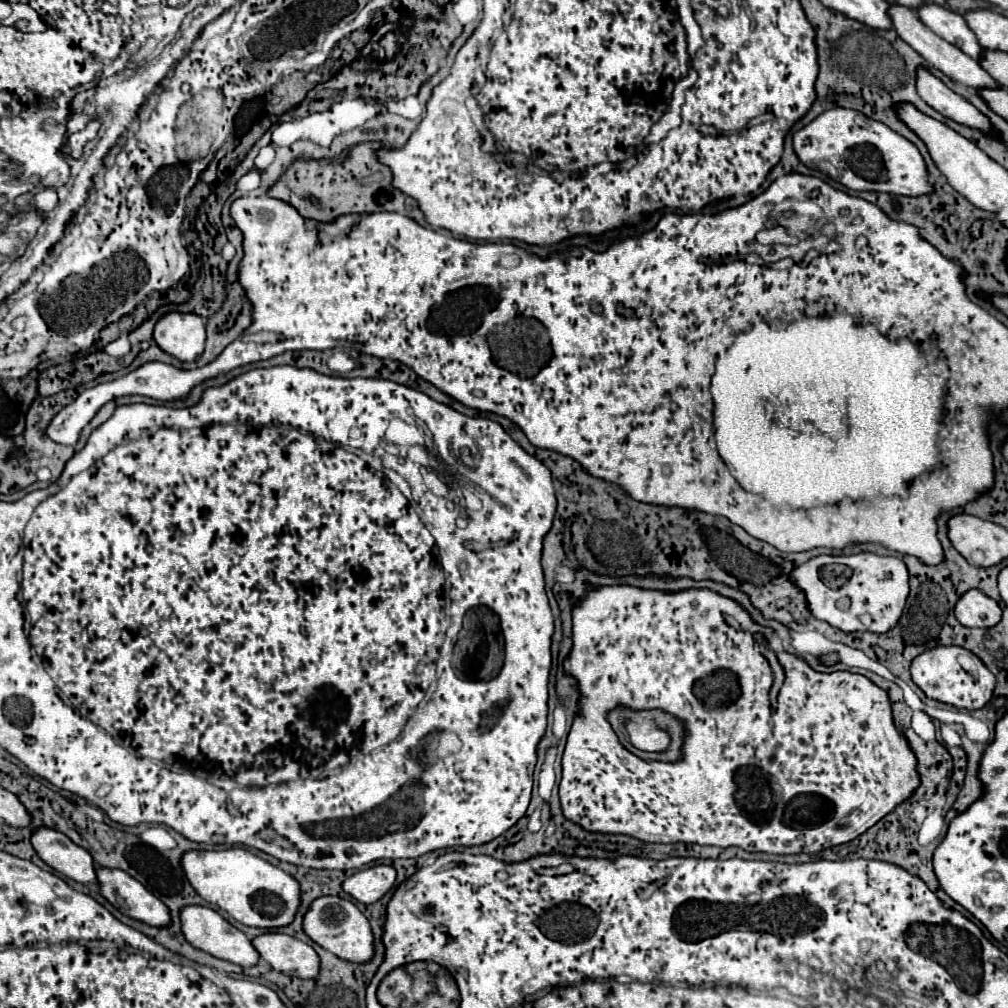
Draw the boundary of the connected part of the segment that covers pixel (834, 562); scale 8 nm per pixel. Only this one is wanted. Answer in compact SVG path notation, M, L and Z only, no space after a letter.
M857 553L851 557L833 557L833 555L819 555L803 563L793 571L793 581L805 591L807 603L811 613L817 619L827 621L829 625L841 631L873 631L873 633L887 633L893 629L903 613L907 595L909 595L909 573L907 565L897 557L879 557L875 553Z

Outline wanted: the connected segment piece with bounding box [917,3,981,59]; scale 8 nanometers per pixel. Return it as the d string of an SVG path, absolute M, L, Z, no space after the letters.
M937 3L923 5L923 9L917 9L917 15L933 33L937 33L945 41L957 45L969 57L979 59L981 45L977 43L975 33L967 27L963 15L949 11L949 9L943 9Z

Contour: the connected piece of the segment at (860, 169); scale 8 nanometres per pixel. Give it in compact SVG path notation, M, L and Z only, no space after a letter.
M827 109L793 135L793 149L803 165L829 173L853 191L883 191L893 195L925 195L931 191L927 167L919 149L887 125L853 109Z

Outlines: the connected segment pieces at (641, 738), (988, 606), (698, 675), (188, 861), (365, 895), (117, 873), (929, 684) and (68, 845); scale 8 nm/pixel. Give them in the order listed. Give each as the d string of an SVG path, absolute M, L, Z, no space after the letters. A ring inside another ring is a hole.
M629 723L627 731L629 731L631 743L643 751L663 751L669 743L669 735L657 727L653 727L649 733L643 733L643 731L639 731L639 727L635 723Z
M969 589L955 605L955 617L965 627L993 627L1001 619L1001 607L979 589Z
M605 585L605 587L587 587L585 595L573 603L573 611L571 611L571 619L573 619L573 649L569 651L569 655L565 657L563 661L563 671L565 675L571 675L575 681L577 681L577 691L579 691L579 701L577 701L577 715L573 719L573 725L569 729L569 735L567 735L567 745L565 745L565 751L563 751L563 761L561 761L561 767L563 767L563 777L561 777L561 783L559 783L559 801L561 801L561 811L565 815L565 819L569 821L575 821L579 827L583 829L591 829L591 833L623 833L623 835L629 835L629 837L635 837L643 843L699 843L699 845L715 845L715 847L721 847L721 849L727 849L727 847L741 847L745 851L751 851L751 853L773 853L773 855L797 855L797 853L819 853L823 849L829 849L829 847L835 847L835 845L843 845L843 843L849 843L853 839L857 839L859 835L863 835L867 829L871 829L877 821L881 821L885 815L889 815L895 805L901 805L903 801L907 801L907 797L911 797L911 793L915 793L915 789L919 787L919 771L915 769L915 753L911 753L911 747L907 745L907 739L903 737L903 733L897 731L895 723L893 723L893 715L891 715L891 703L889 703L889 695L877 687L871 679L867 679L865 675L859 675L859 673L849 673L849 671L833 671L833 673L817 673L805 659L793 655L793 653L787 653L787 651L781 651L781 665L785 669L785 681L783 681L783 687L781 691L777 693L777 705L773 707L771 705L771 699L769 699L769 693L771 693L771 685L775 681L773 677L773 671L771 671L771 665L769 661L765 659L765 655L761 653L759 649L759 643L755 641L753 633L761 633L763 637L773 637L775 631L769 629L769 627L763 627L759 623L755 623L751 619L751 615L747 613L747 609L743 609L735 599L731 597L723 597L721 593L717 591L711 591L711 589L699 589L699 587L691 587L691 589L681 589L681 591L659 591L659 589L641 589L641 587L631 587L631 585ZM725 617L733 617L733 619L747 619L747 623L739 625L739 629L735 629L733 625L729 625L725 621ZM615 707L627 707L627 709L633 709L633 711L643 711L643 709L661 709L665 713L671 713L675 715L681 723L683 723L683 729L685 729L685 737L683 737L683 747L681 747L681 759L673 761L673 763L665 763L665 761L645 761L637 755L633 755L631 751L627 751L621 743L619 743L619 737L615 735L613 727L609 725L607 721L607 715L611 709Z
M231 847L221 851L187 851L181 857L191 887L207 901L227 911L235 921L249 927L283 927L295 917L299 905L299 883L279 867L257 857L249 849Z
M375 865L365 871L357 871L355 875L343 881L343 891L355 897L359 903L375 903L379 901L395 883L395 869L391 865Z
M97 867L97 885L101 895L123 915L153 927L169 925L167 907L129 873L121 869Z
M939 645L939 649L923 651L911 663L913 683L919 685L919 689L929 699L935 699L935 701L941 701L941 703L947 703L953 707L961 707L961 709L981 709L993 695L995 675L981 661L977 661L977 679L975 679L969 671L965 671L959 665L959 661L957 661L959 655L975 657L971 651L967 651L963 647L955 647L955 645Z
M37 827L31 833L31 845L37 855L57 873L79 883L95 883L93 857L83 847L75 845L69 837L63 837L63 833Z

